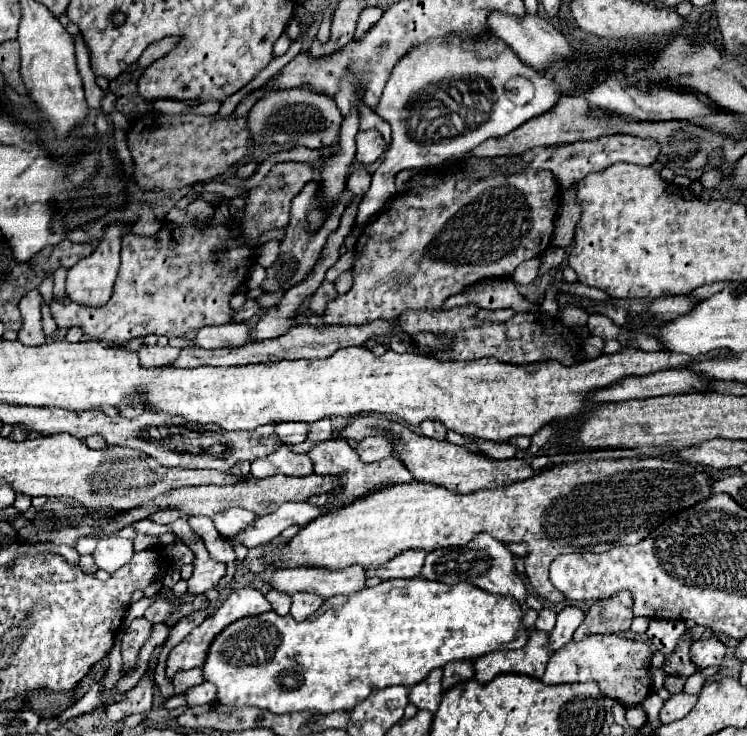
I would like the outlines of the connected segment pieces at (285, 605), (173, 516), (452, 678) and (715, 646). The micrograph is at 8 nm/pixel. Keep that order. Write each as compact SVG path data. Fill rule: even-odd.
M271 589L265 597L277 614L285 616L290 613L292 603L291 596L280 593L275 589Z
M161 508L157 510L151 518L157 522L157 524L169 524L173 520L177 520L181 516L181 512L177 512L177 508Z
M457 660L457 664L447 664L443 668L443 690L469 680L475 676L475 662L473 660Z
M715 636L711 638L701 638L691 644L691 660L697 664L697 668L707 668L707 666L719 666L725 656L725 644L719 642Z

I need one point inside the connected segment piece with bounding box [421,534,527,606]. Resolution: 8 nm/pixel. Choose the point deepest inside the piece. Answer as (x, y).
(485, 562)

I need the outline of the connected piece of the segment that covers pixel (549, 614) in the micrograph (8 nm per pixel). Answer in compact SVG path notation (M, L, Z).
M543 608L543 610L539 612L539 618L537 618L537 622L535 622L535 628L549 632L553 626L555 626L555 612L553 612L551 608Z

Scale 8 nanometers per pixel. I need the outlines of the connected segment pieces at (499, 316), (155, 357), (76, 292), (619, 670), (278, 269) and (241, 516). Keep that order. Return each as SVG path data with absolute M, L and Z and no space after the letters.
M501 308L501 310L479 310L477 318L479 320L489 320L489 322L505 322L513 316L515 312L511 308Z
M141 346L139 348L139 358L141 358L141 364L145 368L151 368L151 366L169 366L177 360L179 356L179 348L171 348L171 346Z
M115 222L103 228L103 236L99 240L99 246L93 250L91 256L81 258L73 268L67 270L67 294L73 302L89 304L89 306L103 306L113 292L113 282L119 270L119 250L121 250L121 238L129 230L127 224Z
M593 634L581 642L569 642L557 650L541 678L545 684L565 684L565 682L597 682L603 696L621 702L625 708L639 706L651 694L651 672L645 666L653 652L647 642L633 640L613 634Z
M317 182L305 184L305 188L293 198L293 204L291 204L291 222L287 226L287 236L281 242L279 258L267 268L267 278L261 284L263 290L267 290L267 292L275 292L279 288L287 290L287 288L299 284L311 272L311 268L315 266L315 262L319 260L319 256L323 252L323 246L325 246L325 240L329 238L329 232L337 230L337 224L341 220L341 212L349 206L349 200L353 198L353 192L349 188L345 188L345 192L341 192L341 200L337 200L337 204L333 204L333 212L329 214L329 220L325 220L325 224L321 228L317 228L317 232L309 232L309 220L307 220L307 216L309 216L309 208L313 208L313 196L317 196Z
M229 508L223 514L213 516L213 524L221 536L233 538L233 536L237 536L237 532L243 532L255 518L257 518L257 514L253 514L249 510Z

